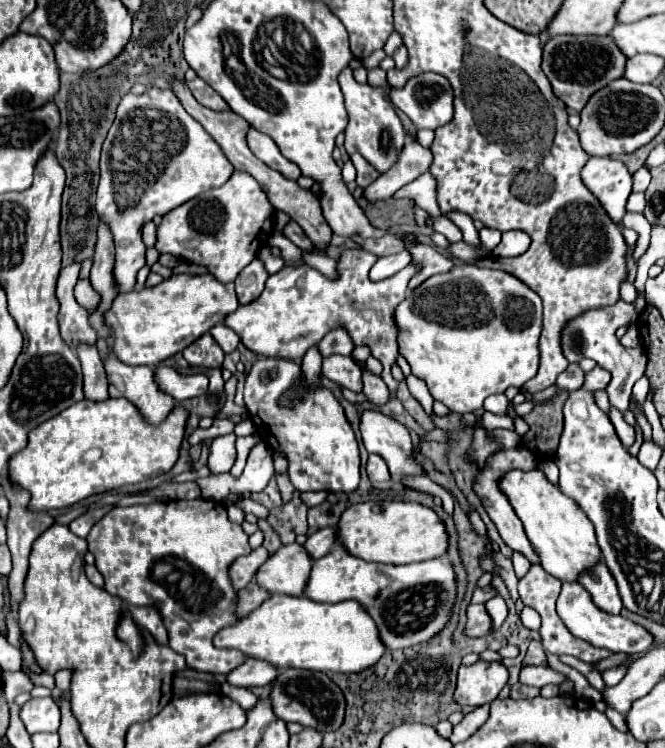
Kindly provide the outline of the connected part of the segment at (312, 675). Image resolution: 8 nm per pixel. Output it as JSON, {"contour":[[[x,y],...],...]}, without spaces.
{"contour":[[[287,670],[291,678],[279,676],[275,682],[271,682],[271,706],[275,716],[279,716],[285,722],[299,722],[303,726],[315,728],[319,732],[337,730],[345,716],[345,698],[335,682],[329,680],[323,672],[311,672],[311,670]]]}

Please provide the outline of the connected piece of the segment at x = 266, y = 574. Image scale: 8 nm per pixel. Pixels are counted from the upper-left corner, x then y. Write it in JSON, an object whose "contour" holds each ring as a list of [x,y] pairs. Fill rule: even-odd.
{"contour":[[[299,544],[281,546],[255,574],[255,582],[269,594],[301,596],[311,570],[311,558]]]}

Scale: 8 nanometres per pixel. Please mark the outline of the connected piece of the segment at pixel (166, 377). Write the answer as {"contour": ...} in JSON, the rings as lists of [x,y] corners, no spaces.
{"contour":[[[161,366],[161,368],[155,370],[155,378],[159,380],[159,388],[163,388],[163,392],[171,394],[177,402],[207,394],[209,380],[207,380],[205,374],[181,376],[181,374],[175,372],[175,368]]]}

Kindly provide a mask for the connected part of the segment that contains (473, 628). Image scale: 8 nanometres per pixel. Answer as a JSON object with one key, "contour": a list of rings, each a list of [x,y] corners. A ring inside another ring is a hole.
{"contour":[[[471,604],[467,608],[467,624],[465,624],[465,636],[467,638],[481,638],[489,634],[491,630],[491,618],[485,612],[483,604]]]}

